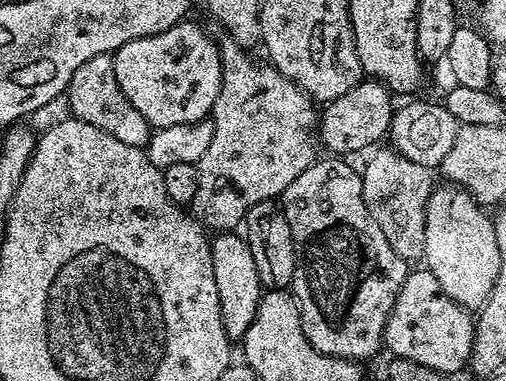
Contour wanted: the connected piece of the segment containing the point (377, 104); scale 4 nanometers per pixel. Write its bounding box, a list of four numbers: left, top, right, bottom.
[318,80,394,156]

